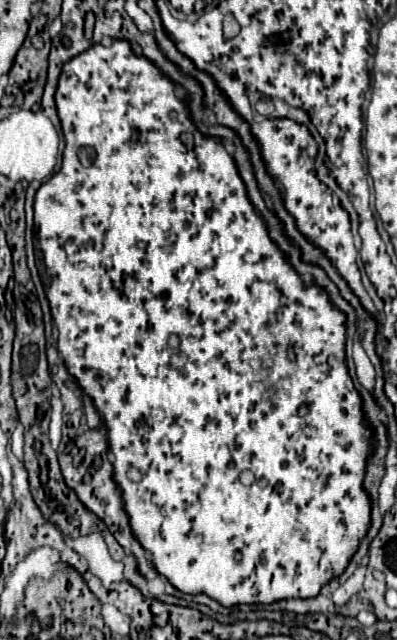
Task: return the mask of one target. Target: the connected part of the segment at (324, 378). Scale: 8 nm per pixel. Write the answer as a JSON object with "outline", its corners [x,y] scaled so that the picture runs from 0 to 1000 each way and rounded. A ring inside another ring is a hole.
{"outline":[[[285,61],[275,73],[239,67],[204,86],[174,92],[154,108],[139,161],[164,211],[159,255],[154,264],[98,292],[83,320],[88,373],[118,420],[118,427],[103,427],[103,439],[108,448],[118,448],[134,508],[149,517],[144,545],[169,580],[234,623],[239,639],[264,658],[275,705],[290,714],[285,752],[305,764],[335,839],[380,867],[395,895],[416,898],[441,920],[481,930],[516,927],[562,948],[592,948],[607,942],[678,945],[708,936],[798,933],[819,911],[874,889],[909,842],[935,823],[935,777],[914,761],[914,748],[924,717],[940,708],[940,667],[919,658],[909,617],[889,605],[869,570],[874,495],[829,470],[829,458],[814,448],[763,442],[763,433],[733,417],[718,395],[678,370],[673,352],[622,308],[617,286],[587,245],[567,236],[552,214],[501,208],[481,189],[471,161],[441,148],[441,139],[446,133],[401,114],[401,105],[370,89],[340,86],[315,61]],[[436,170],[446,173],[441,189],[431,186]],[[219,230],[234,233],[239,242],[229,258],[209,261],[199,236]],[[365,511],[406,511],[406,530],[360,530]],[[728,539],[743,542],[743,564],[723,561]],[[678,545],[688,545],[688,570],[678,570]],[[451,548],[466,552],[471,564],[461,573],[431,573],[426,561]],[[758,627],[778,633],[768,652],[748,645]],[[325,733],[360,739],[350,755],[320,745]],[[617,733],[642,739],[642,755],[632,761],[617,761],[602,752],[602,739]]]}

